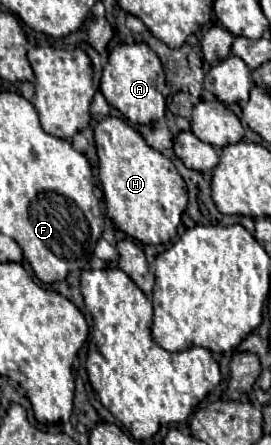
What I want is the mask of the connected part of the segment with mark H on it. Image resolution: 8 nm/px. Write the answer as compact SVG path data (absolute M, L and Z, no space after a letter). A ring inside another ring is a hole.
M108 116L100 120L94 126L94 142L104 204L114 226L146 246L158 246L172 240L188 204L186 184L174 164L158 150L150 148L122 118Z

